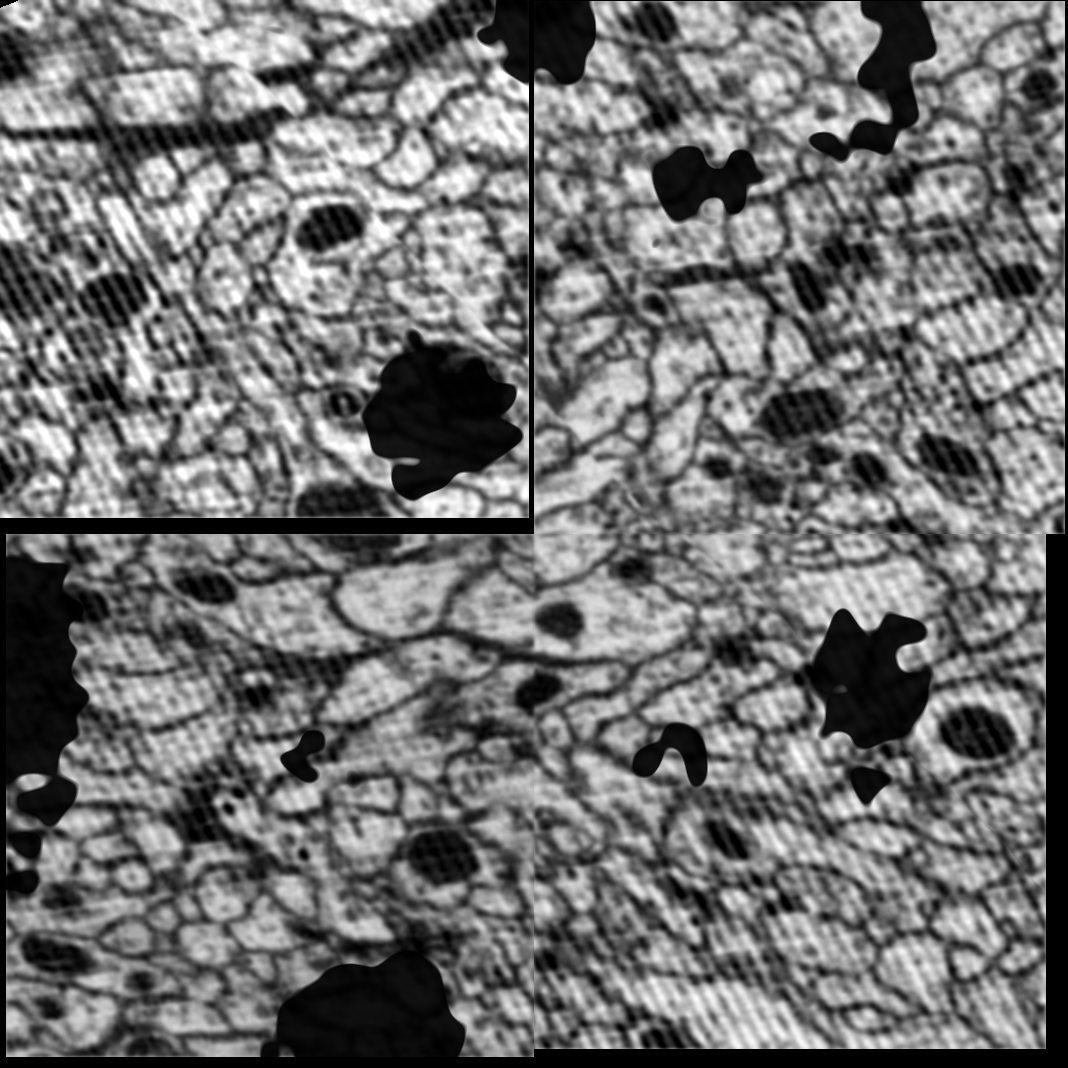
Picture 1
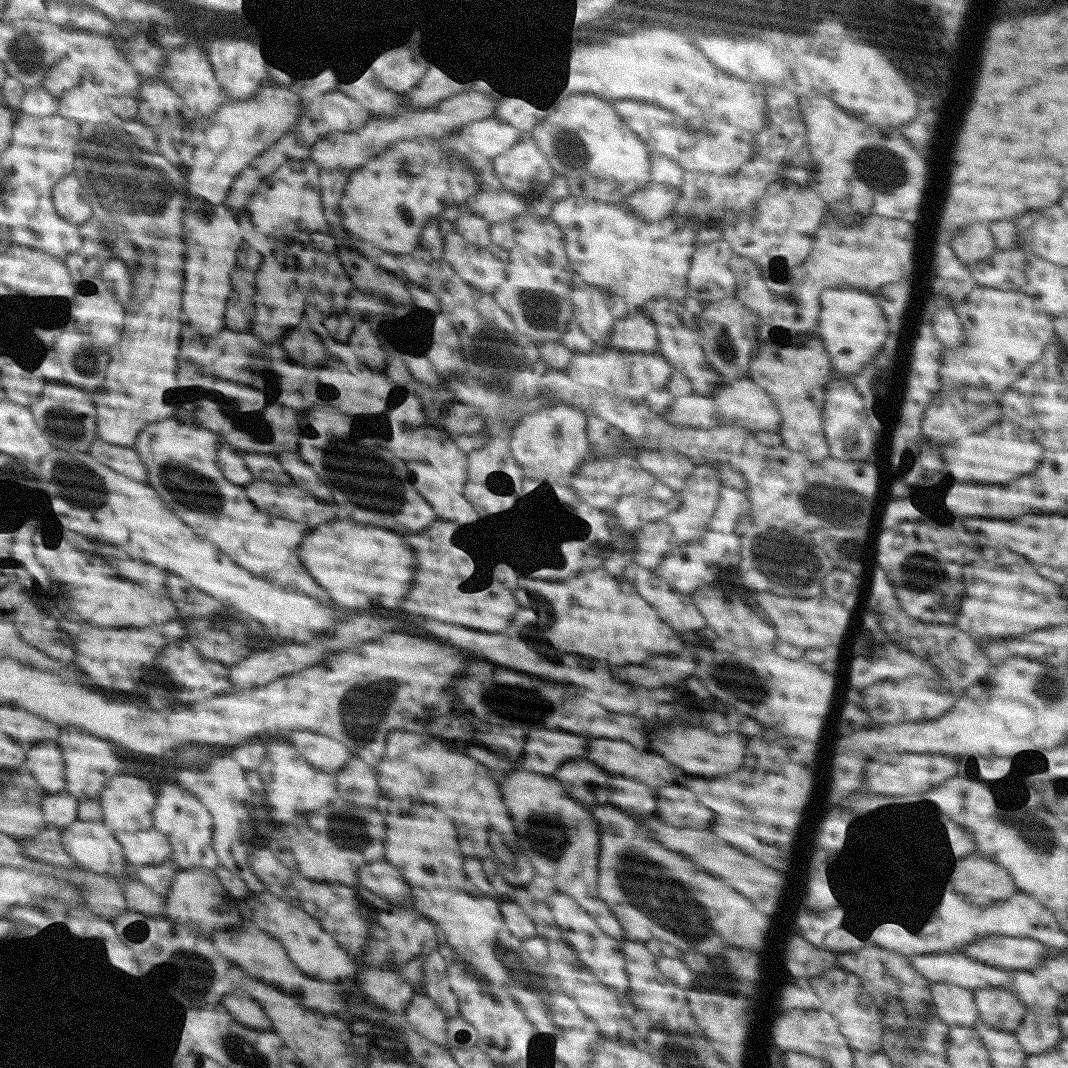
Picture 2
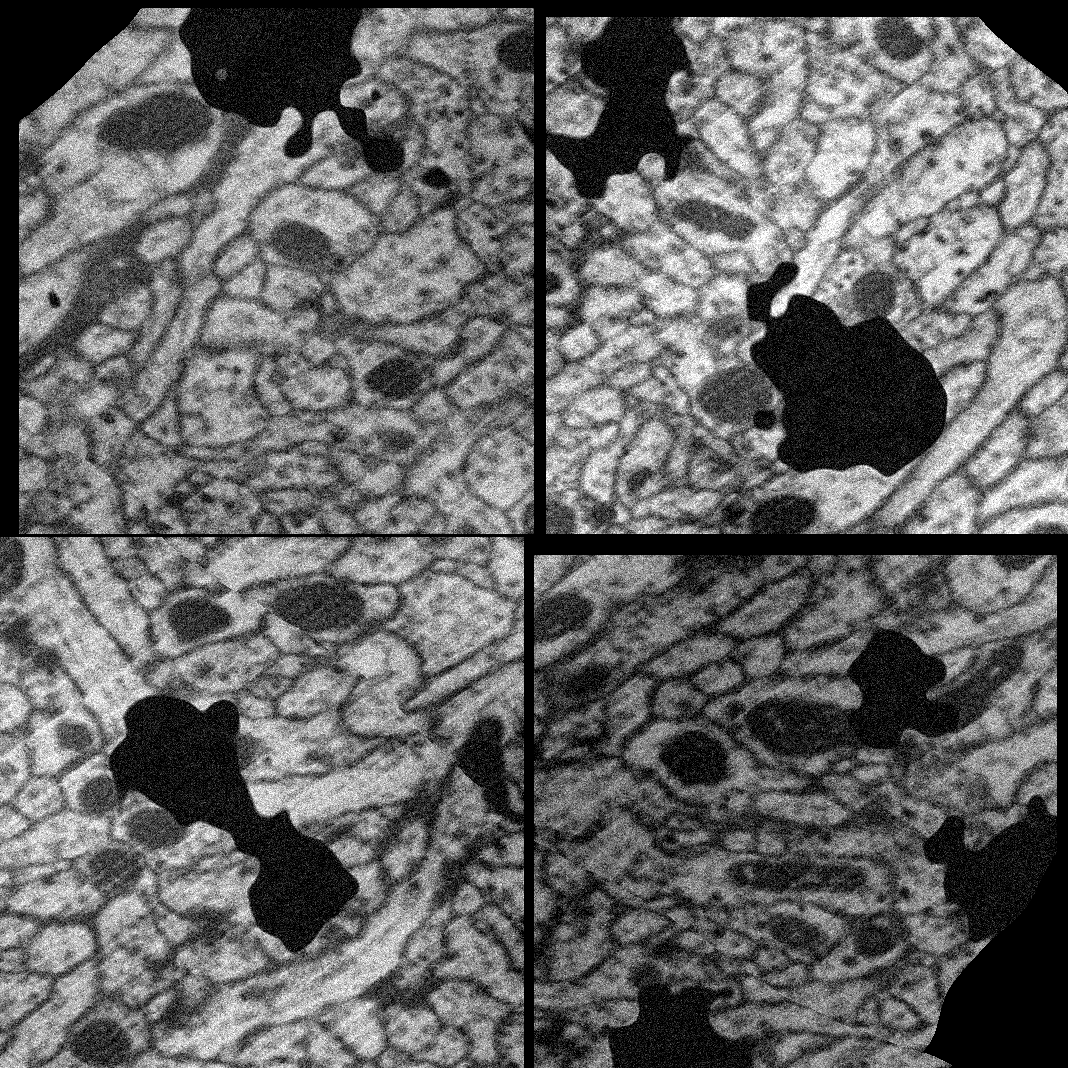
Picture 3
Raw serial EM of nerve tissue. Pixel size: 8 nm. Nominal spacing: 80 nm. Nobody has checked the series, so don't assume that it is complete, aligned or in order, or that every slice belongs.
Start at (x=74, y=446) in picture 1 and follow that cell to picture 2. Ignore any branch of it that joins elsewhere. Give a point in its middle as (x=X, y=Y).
(x=100, y=313)

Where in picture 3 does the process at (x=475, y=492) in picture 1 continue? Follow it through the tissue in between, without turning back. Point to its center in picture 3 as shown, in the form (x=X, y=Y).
(x=391, y=555)

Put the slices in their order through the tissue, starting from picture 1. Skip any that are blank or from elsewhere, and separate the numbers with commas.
1, 2, 3

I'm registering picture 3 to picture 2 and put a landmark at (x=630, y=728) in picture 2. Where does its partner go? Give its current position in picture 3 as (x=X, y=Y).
(x=720, y=628)

